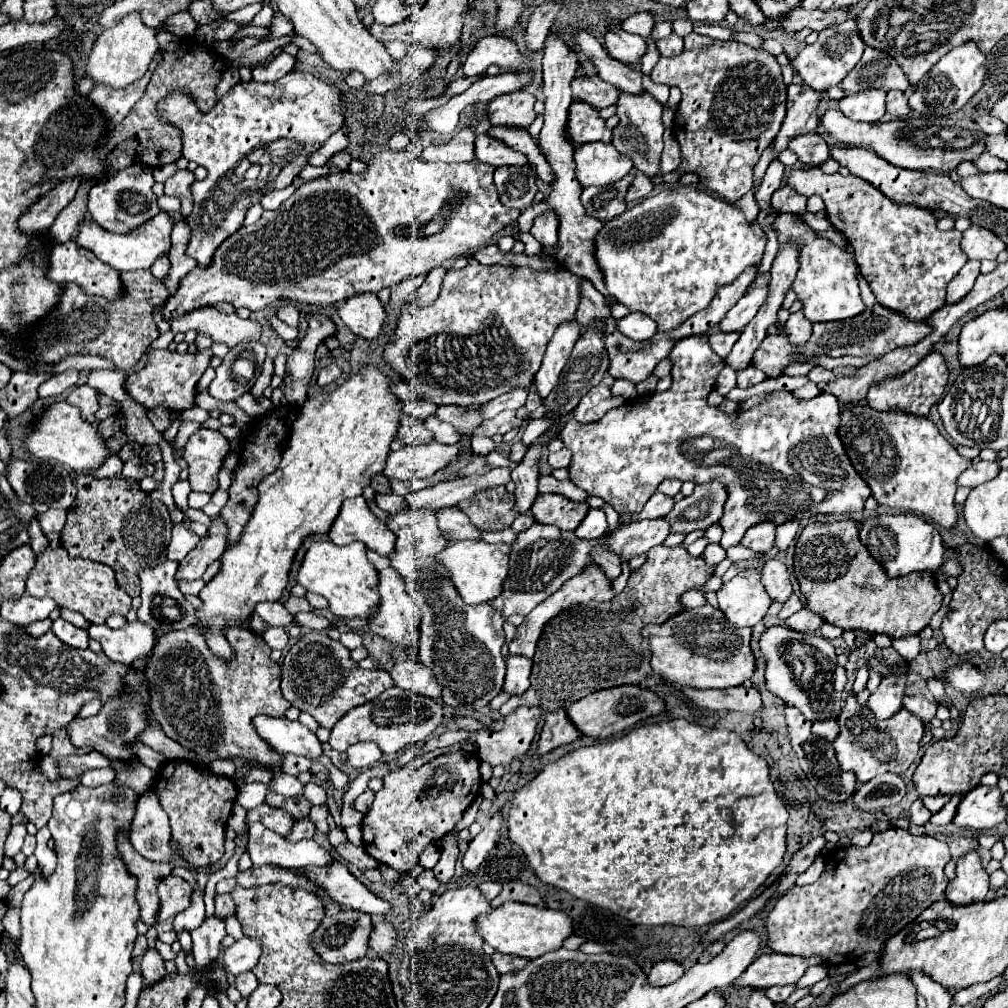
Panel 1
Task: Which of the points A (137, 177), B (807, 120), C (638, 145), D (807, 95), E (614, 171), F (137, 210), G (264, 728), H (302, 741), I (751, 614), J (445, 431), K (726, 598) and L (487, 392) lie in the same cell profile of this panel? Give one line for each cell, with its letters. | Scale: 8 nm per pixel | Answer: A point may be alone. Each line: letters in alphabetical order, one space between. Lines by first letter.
A F
B D
C
E
G H
I K
J
L

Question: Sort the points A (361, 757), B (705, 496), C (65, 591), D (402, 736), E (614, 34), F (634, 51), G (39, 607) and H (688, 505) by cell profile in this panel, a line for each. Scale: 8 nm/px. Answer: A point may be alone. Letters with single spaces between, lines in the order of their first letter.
A
B H
C
D
E F
G

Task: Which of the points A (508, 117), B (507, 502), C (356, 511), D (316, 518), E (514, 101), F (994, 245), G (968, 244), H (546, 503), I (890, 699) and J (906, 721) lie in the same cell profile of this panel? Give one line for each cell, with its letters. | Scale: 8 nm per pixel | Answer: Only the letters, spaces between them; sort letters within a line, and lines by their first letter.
A E
B
C
D
F G
H
I
J

